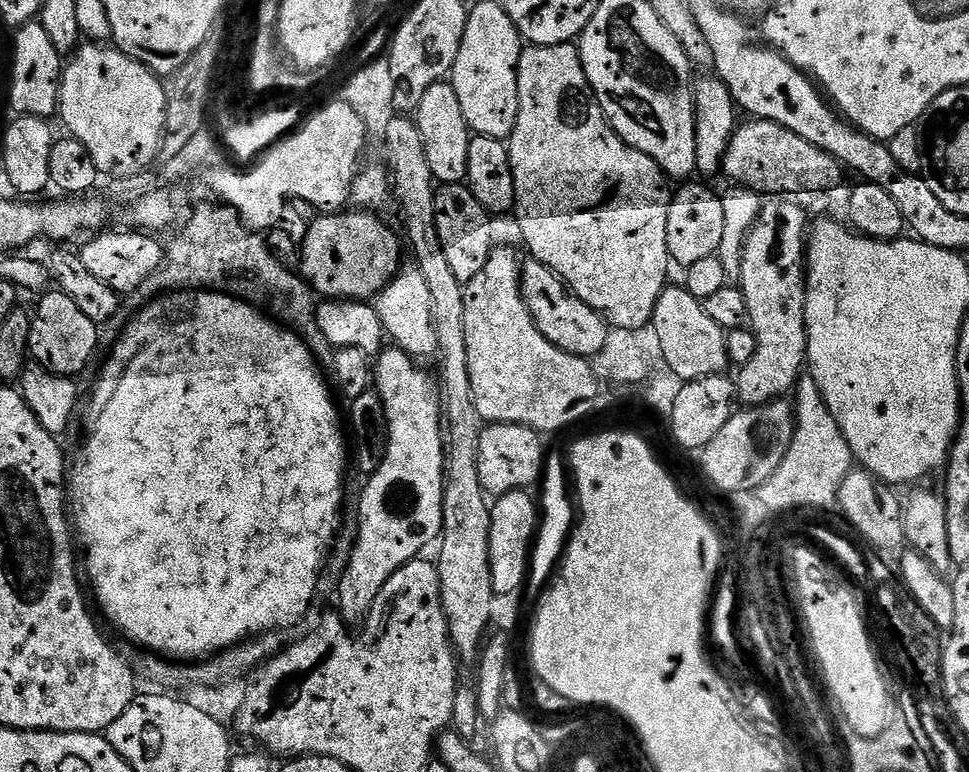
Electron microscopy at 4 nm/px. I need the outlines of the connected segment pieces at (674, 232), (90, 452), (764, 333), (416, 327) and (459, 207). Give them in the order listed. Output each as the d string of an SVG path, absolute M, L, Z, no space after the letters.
M681 183L677 187L680 189L671 193L666 218L666 246L671 263L681 264L684 270L702 258L717 255L726 223L721 197L715 196L704 184L692 183Z
M212 291L212 300L200 308L200 320L192 320L192 324L180 324L176 332L168 332L164 340L156 340L136 364L132 364L132 372L128 372L128 380L120 384L120 392L110 392L109 398L100 408L100 417L88 436L88 445L84 448L84 461L76 472L76 477L70 480L70 500L76 503L76 516L74 512L74 528L84 539L84 548L88 551L88 576L92 579L92 588L96 591L96 600L100 608L121 628L123 635L141 649L163 654L168 658L208 658L226 648L233 648L241 640L248 639L261 632L274 632L299 625L299 620L308 612L308 607L313 607L316 598L316 583L320 577L321 568L325 567L324 555L336 536L336 527L340 524L340 503L344 500L344 436L340 433L340 416L336 413L336 404L328 393L330 384L316 373L316 360L307 348L305 341L296 333L288 331L275 319L269 318L261 309L254 308L245 300L225 294L223 291Z
M768 198L763 201L757 220L754 222L745 239L744 252L741 254L741 274L738 287L744 292L746 298L746 310L748 311L748 322L754 335L756 335L756 350L754 358L750 362L739 365L737 376L734 376L736 385L736 400L744 406L755 406L757 404L768 404L772 400L779 400L787 397L800 381L802 373L806 368L808 359L808 331L806 330L806 249L808 247L808 237L810 235L810 219L804 213L804 208L800 204L795 204L792 198Z
M401 267L396 277L380 291L379 296L375 297L374 306L378 310L378 318L382 318L387 339L395 347L413 358L437 355L438 338L434 330L434 310L430 302L430 289L426 287L426 278L422 278L419 268Z
M445 184L437 187L434 210L438 222L438 238L442 238L442 250L446 250L450 270L454 270L454 278L467 282L474 278L474 274L478 274L478 270L482 270L482 266L486 266L486 258L490 258L494 247L493 221L478 202L478 198L474 198L474 194L470 194L464 184Z

